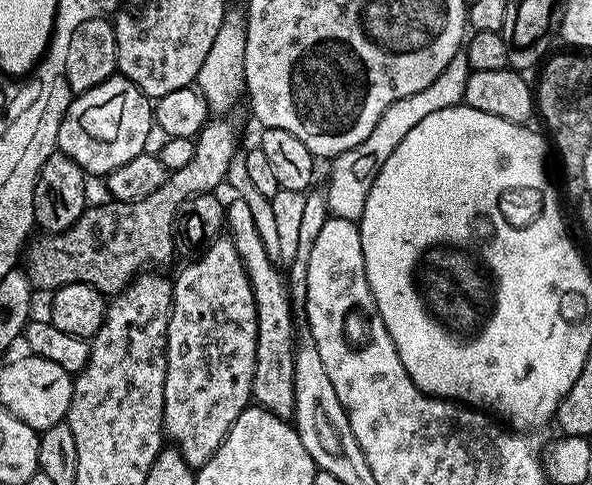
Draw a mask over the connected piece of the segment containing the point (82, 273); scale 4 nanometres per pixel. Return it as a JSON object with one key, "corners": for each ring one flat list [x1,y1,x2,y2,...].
{"corners":[[214,118,207,122,194,140,192,162,170,172,160,190,148,194,148,198,87,207,79,220,63,232,31,239,24,252,24,269,33,287,55,290,69,283,87,283,106,298,113,298,143,270,168,263,176,256,174,223,180,206,200,192,218,190,230,172,238,148,238,132,226,120,229,119]]}

